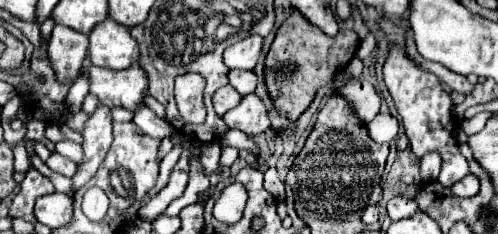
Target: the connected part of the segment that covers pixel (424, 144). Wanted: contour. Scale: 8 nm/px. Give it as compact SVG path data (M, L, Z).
M382 18L378 26L386 34L390 44L390 54L386 56L382 66L382 78L398 108L398 114L402 116L402 124L410 140L410 152L414 154L414 158L420 160L426 154L426 150L428 152L436 150L442 156L442 170L438 182L444 188L450 188L454 182L458 182L468 174L468 162L458 152L458 142L454 136L454 124L458 122L454 118L454 104L450 100L450 94L442 88L436 74L422 70L414 60L410 60L410 56L406 54L406 34L408 34L406 28L394 24L390 18Z

